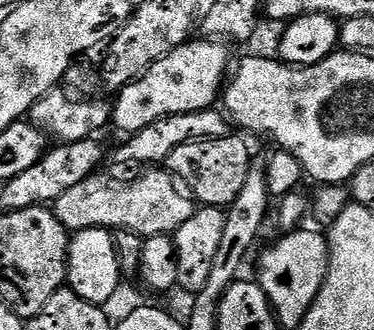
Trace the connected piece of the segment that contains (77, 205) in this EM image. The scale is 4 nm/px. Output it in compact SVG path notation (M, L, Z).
M156 165L136 169L125 179L95 173L79 181L72 189L58 197L54 210L58 221L69 233L85 231L91 227L107 227L116 231L133 231L141 237L172 235L186 225L198 209L191 194L167 170Z

